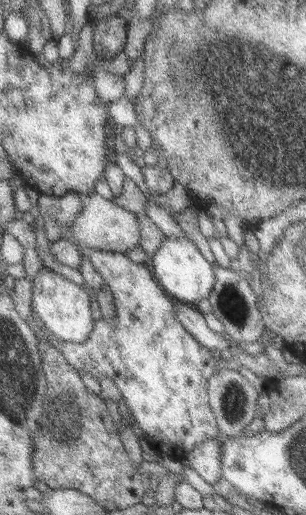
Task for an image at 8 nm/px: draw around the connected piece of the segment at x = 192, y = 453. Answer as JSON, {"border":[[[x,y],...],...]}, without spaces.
{"border":[[[221,436],[205,439],[183,456],[188,467],[195,470],[209,485],[220,478],[219,446]]]}

